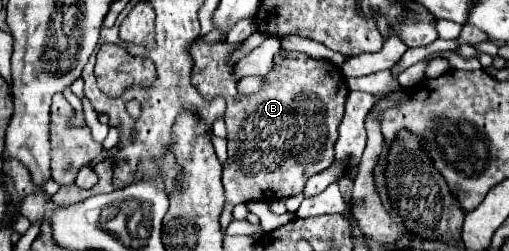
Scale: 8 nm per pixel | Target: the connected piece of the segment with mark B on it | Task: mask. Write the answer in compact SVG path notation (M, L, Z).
M194 42L192 84L204 98L226 98L228 160L222 174L226 204L220 216L222 230L232 222L236 204L250 200L282 200L304 190L308 178L334 162L338 124L344 116L348 84L342 70L328 60L316 60L302 52L278 50L272 70L256 94L240 94L230 54L240 44Z

